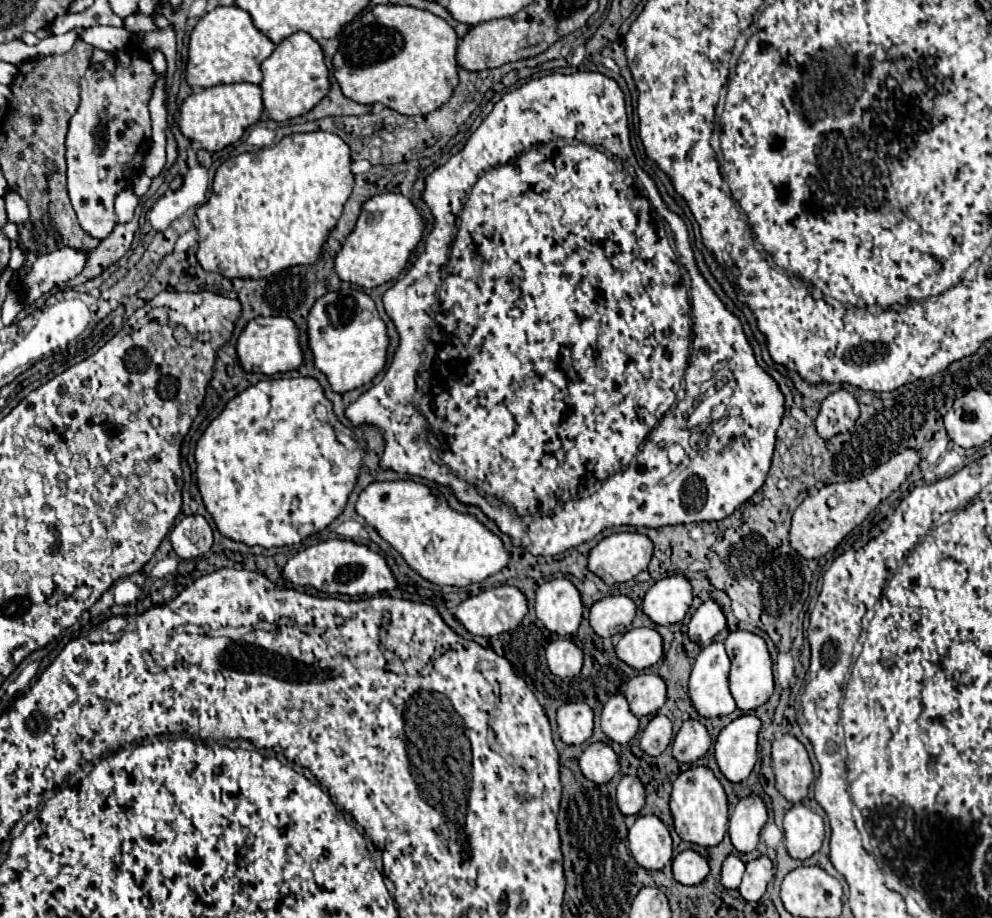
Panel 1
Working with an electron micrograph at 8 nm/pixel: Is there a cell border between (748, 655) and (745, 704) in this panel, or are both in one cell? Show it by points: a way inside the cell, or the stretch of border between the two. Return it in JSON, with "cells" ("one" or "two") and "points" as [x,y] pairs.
{"cells":"one","points":[[758,678]]}

